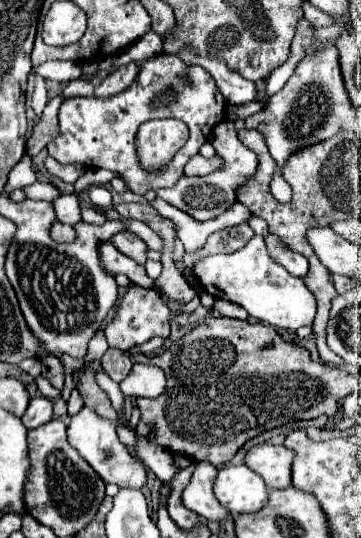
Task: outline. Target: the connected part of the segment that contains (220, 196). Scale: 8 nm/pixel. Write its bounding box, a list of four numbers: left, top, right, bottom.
[157,120,259,222]

